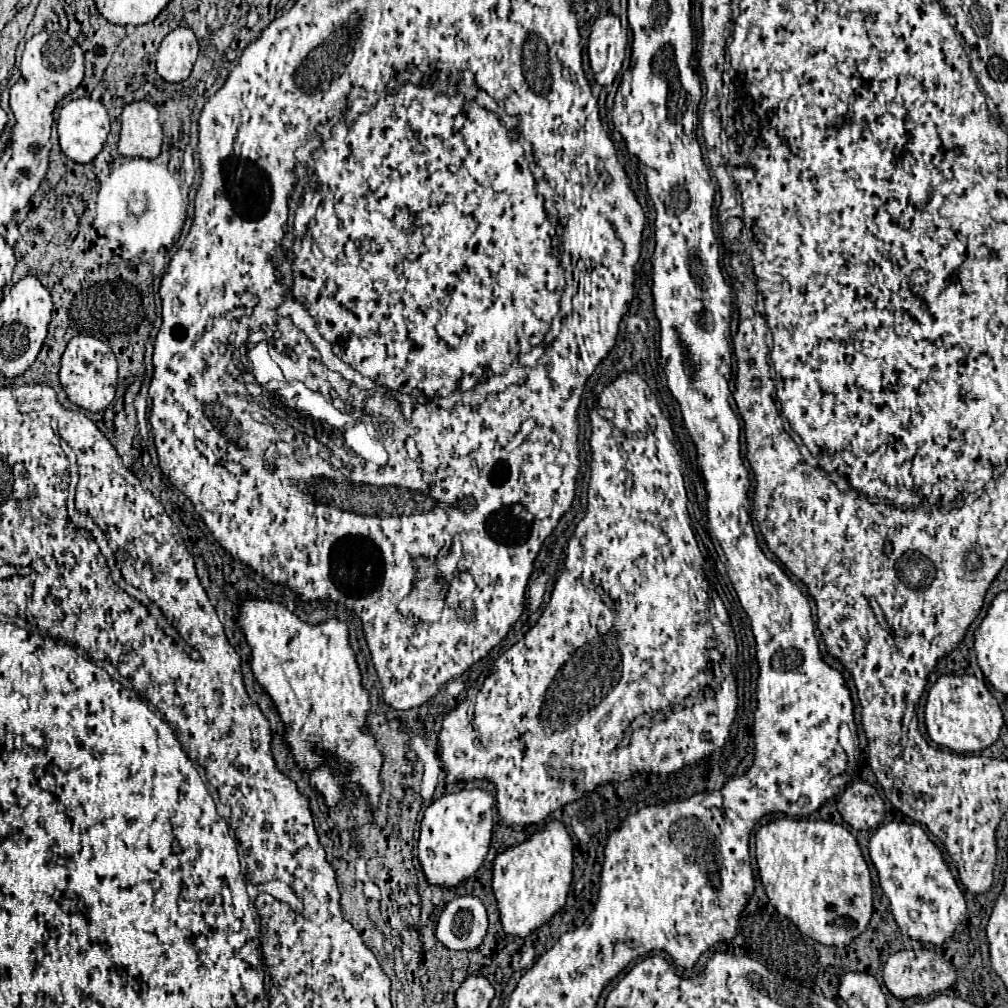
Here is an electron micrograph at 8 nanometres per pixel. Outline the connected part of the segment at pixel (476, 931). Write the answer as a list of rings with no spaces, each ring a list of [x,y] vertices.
[[[474,895],[452,899],[442,911],[436,927],[436,939],[454,951],[476,949],[486,937],[488,917],[482,901]]]

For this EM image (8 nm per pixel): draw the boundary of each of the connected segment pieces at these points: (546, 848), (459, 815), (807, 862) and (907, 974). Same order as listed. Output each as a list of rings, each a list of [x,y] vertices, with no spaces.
[[[550,821],[546,829],[496,857],[492,889],[498,903],[502,929],[508,935],[528,937],[564,907],[572,883],[572,851],[574,845],[564,823]]]
[[[462,789],[458,793],[446,793],[426,809],[420,823],[418,861],[430,885],[454,889],[478,871],[490,847],[494,825],[492,815],[494,799],[482,789]]]
[[[780,817],[756,833],[758,873],[770,905],[804,935],[828,947],[846,947],[872,917],[872,881],[856,837],[842,825]]]
[[[906,949],[898,951],[888,957],[884,965],[884,985],[896,999],[910,999],[910,997],[928,997],[932,993],[944,991],[948,987],[954,987],[956,983],[956,971],[954,967],[944,959],[942,953],[932,949]]]

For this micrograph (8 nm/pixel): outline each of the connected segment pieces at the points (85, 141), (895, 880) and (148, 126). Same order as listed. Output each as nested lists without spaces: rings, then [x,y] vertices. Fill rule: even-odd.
[[[90,97],[70,101],[68,105],[62,107],[58,115],[58,137],[60,137],[62,153],[76,163],[90,163],[106,145],[108,133],[110,133],[110,117],[104,105]]]
[[[898,821],[880,825],[872,835],[868,849],[900,931],[910,939],[942,947],[966,917],[964,893],[944,863],[942,851],[928,839],[920,825]]]
[[[134,101],[122,111],[118,153],[124,157],[154,159],[160,155],[162,127],[158,111],[148,101]]]

